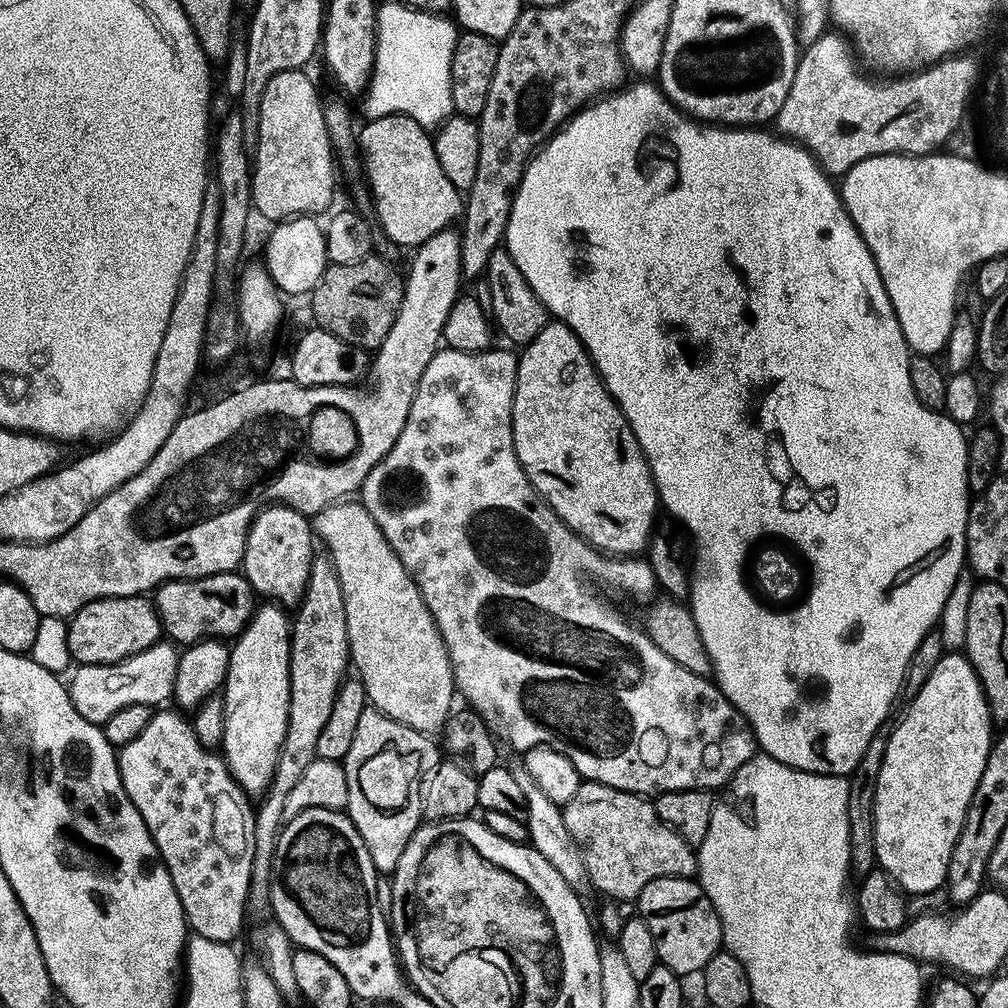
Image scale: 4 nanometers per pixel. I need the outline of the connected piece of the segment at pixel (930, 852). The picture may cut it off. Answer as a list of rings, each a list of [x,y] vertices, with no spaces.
[[[949,651],[938,662],[938,666],[932,668],[930,678],[920,688],[920,693],[907,705],[908,713],[904,721],[893,727],[890,734],[890,742],[886,746],[886,754],[882,758],[882,770],[878,770],[878,786],[874,798],[874,822],[876,823],[876,862],[883,871],[887,872],[895,882],[897,888],[903,890],[909,897],[924,896],[935,888],[943,889],[946,884],[946,870],[950,866],[950,854],[954,850],[954,842],[958,842],[958,834],[962,830],[962,822],[966,818],[966,810],[970,806],[970,798],[974,798],[974,786],[978,786],[978,778],[982,778],[982,770],[986,767],[986,758],[992,749],[994,739],[994,721],[988,703],[984,697],[984,691],[980,685],[978,674],[974,666],[970,666],[967,656],[959,651]]]

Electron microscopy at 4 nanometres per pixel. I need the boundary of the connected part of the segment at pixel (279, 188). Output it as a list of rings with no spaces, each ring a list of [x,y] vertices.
[[[297,69],[279,71],[264,88],[258,144],[250,171],[252,208],[271,222],[317,214],[332,200],[337,169],[316,87],[317,81],[311,80],[307,71]]]

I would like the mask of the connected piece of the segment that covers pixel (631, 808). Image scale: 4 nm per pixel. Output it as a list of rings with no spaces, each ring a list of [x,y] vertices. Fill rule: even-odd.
[[[584,780],[562,811],[566,830],[570,830],[570,838],[574,838],[586,862],[591,887],[605,892],[605,897],[617,902],[636,900],[654,878],[697,875],[697,849],[658,818],[651,799],[611,788],[597,780]]]

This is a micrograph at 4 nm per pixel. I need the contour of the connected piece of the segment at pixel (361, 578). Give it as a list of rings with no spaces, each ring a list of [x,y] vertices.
[[[337,502],[316,513],[314,532],[325,544],[326,555],[331,560],[342,582],[342,598],[346,602],[346,634],[348,654],[355,675],[364,683],[371,707],[385,712],[390,718],[425,734],[436,734],[443,729],[444,720],[453,711],[452,663],[440,637],[438,626],[412,581],[412,573],[404,567],[398,554],[378,526],[373,513],[363,503]]]

